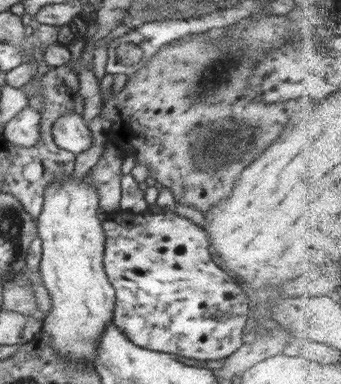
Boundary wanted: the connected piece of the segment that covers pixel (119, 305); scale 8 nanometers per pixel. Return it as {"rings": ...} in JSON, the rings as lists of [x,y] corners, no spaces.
{"rings":[[[172,211],[168,213],[158,213],[158,227],[156,221],[152,221],[154,217],[150,217],[148,229],[146,223],[138,223],[132,225],[126,219],[118,219],[118,221],[104,221],[103,229],[105,235],[105,252],[103,257],[103,267],[108,281],[115,289],[115,306],[113,313],[114,325],[126,335],[126,338],[137,347],[150,349],[152,351],[159,351],[180,357],[188,357],[188,359],[197,359],[198,361],[217,360],[227,358],[232,355],[238,348],[242,347],[242,336],[246,333],[244,327],[248,319],[248,302],[249,299],[242,291],[242,288],[235,282],[227,272],[223,271],[215,265],[212,257],[210,256],[209,241],[206,231],[199,227],[196,223],[192,223],[190,219],[178,216]]]}

